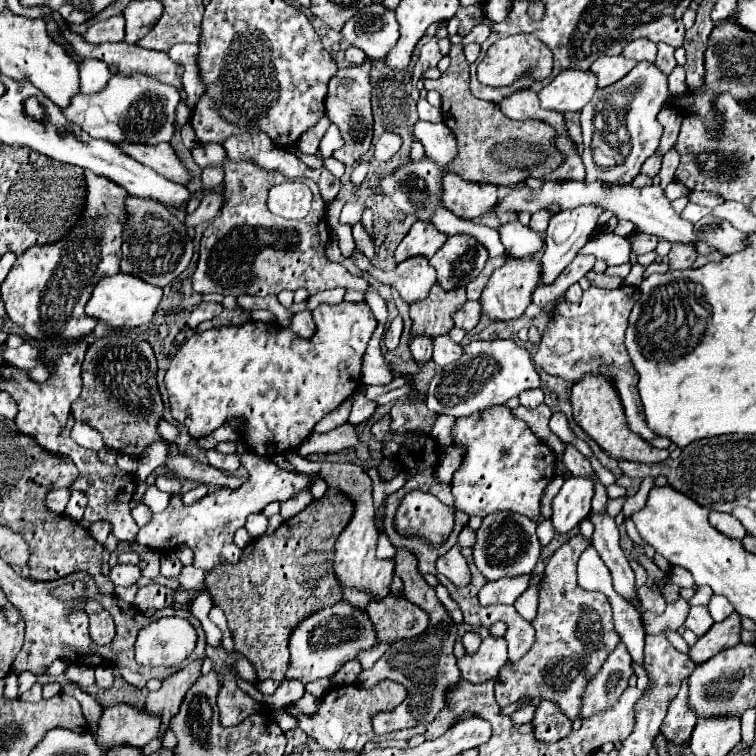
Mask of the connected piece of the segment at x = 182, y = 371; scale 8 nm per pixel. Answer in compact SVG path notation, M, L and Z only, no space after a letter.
M342 301L338 305L320 305L312 313L316 321L316 333L310 341L300 339L296 333L280 327L278 323L258 321L248 321L244 325L226 325L220 329L204 331L200 335L192 335L172 357L164 377L172 417L186 429L192 439L210 435L216 427L228 423L230 419L240 419L244 421L244 443L252 453L270 457L296 449L324 415L334 411L358 389L360 361L372 337L372 331L376 329L376 319L366 303Z

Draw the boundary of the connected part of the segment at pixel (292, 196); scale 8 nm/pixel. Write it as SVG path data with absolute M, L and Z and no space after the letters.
M304 183L272 185L268 191L268 209L284 219L302 219L312 205L312 191Z

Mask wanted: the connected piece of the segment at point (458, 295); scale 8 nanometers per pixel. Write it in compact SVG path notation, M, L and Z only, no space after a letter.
M434 285L432 291L430 291L430 295L424 301L418 301L416 305L410 305L410 319L414 321L412 323L412 331L410 331L410 341L416 335L432 337L432 335L444 335L444 333L448 333L454 327L452 313L456 309L460 309L460 303L464 303L464 301L466 301L464 289L454 289L452 293L444 293L442 289L438 289L438 285Z

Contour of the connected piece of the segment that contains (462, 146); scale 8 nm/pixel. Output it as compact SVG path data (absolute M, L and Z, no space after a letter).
M452 45L450 67L434 81L424 81L424 87L438 91L442 97L442 121L454 131L458 141L458 161L448 165L448 171L458 173L470 183L490 183L512 187L526 179L546 177L564 163L564 153L556 149L556 131L544 121L508 121L500 107L490 101L476 99L470 89L470 63L462 53L462 45Z

